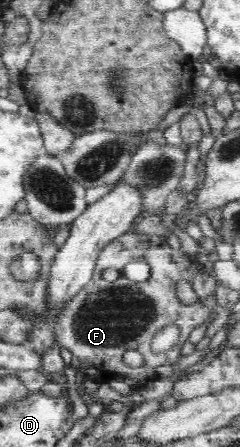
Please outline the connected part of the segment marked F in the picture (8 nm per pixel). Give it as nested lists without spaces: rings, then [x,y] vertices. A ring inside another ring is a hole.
[[[134,231],[116,237],[102,248],[90,282],[57,315],[54,324],[56,345],[70,350],[79,360],[80,371],[98,383],[120,380],[134,388],[146,385],[155,378],[154,368],[172,365],[178,360],[180,349],[194,328],[202,326],[204,322],[210,324],[216,318],[215,307],[208,308],[204,300],[216,293],[219,281],[206,273],[201,258],[193,258],[181,250],[171,248],[166,239],[164,235],[142,235]],[[140,260],[148,263],[151,275],[146,282],[131,282],[123,273],[124,266]],[[106,268],[118,270],[118,280],[106,282],[102,275]],[[178,280],[186,280],[192,285],[198,296],[194,304],[186,305],[178,300]],[[170,324],[180,329],[176,344],[164,352],[155,353],[150,347],[152,338]],[[128,350],[140,352],[145,365],[126,365],[124,354]]]

